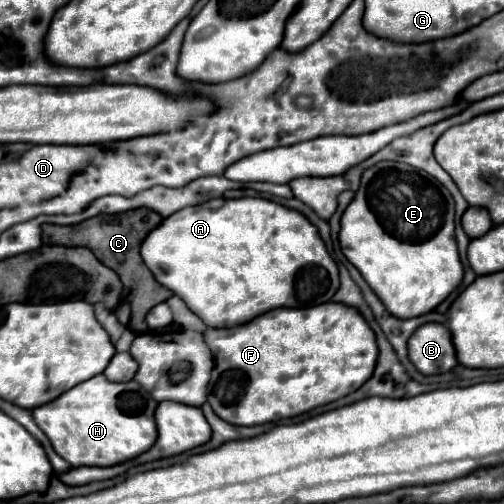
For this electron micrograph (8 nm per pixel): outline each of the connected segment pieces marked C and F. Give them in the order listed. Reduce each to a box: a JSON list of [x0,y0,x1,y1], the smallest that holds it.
[[42,207,174,335],[204,301,378,427]]

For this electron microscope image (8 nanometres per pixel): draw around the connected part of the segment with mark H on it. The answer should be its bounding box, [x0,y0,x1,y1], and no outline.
[32,375,158,467]

